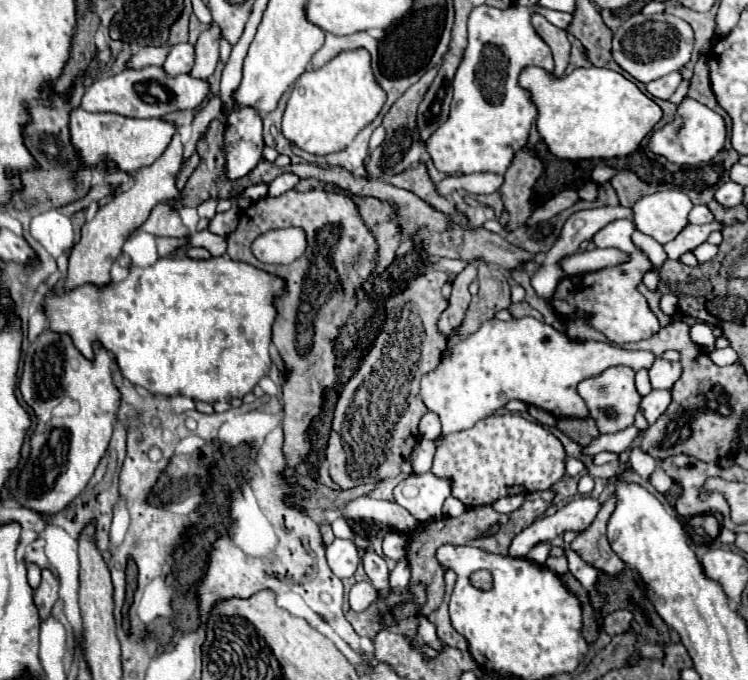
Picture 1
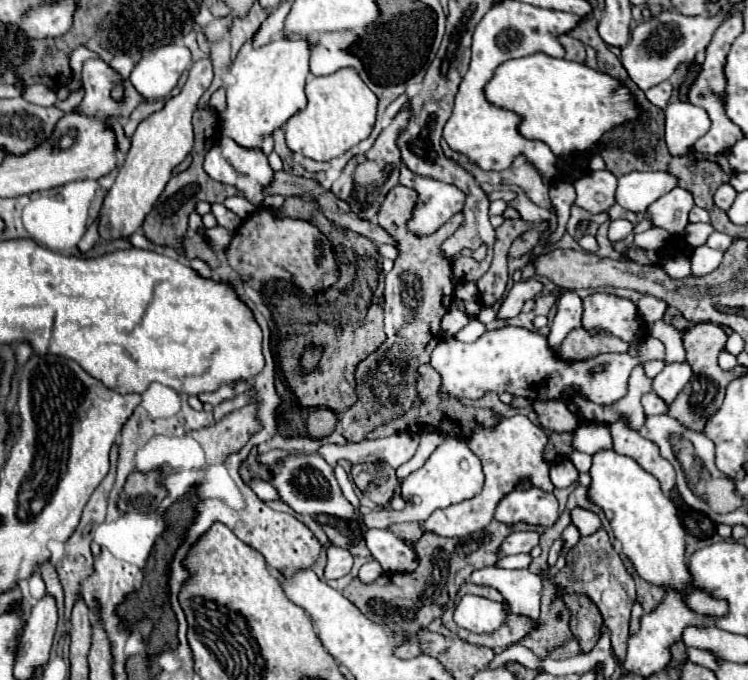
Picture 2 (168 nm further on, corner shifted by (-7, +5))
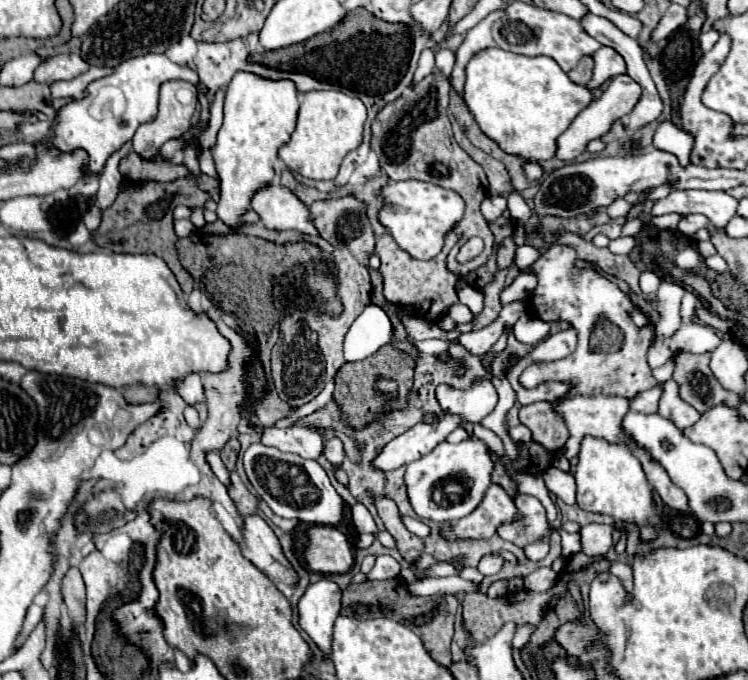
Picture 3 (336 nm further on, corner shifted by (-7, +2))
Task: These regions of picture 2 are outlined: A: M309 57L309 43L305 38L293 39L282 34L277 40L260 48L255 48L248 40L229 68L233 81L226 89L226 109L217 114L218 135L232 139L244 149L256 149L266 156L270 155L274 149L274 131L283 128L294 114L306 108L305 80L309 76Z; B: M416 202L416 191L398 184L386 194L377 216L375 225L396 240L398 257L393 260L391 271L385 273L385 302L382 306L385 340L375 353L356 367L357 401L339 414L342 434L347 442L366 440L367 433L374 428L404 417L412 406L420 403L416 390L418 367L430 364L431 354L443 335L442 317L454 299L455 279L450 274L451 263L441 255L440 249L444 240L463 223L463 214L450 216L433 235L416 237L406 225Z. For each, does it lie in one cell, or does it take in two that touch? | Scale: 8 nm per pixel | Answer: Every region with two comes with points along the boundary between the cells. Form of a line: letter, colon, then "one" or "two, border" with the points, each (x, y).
A: one
B: one

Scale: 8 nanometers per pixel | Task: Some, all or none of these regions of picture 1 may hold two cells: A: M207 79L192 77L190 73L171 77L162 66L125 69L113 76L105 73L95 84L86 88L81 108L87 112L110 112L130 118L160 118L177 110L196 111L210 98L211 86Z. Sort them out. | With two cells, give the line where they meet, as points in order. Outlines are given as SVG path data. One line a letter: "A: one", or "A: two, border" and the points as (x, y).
A: one

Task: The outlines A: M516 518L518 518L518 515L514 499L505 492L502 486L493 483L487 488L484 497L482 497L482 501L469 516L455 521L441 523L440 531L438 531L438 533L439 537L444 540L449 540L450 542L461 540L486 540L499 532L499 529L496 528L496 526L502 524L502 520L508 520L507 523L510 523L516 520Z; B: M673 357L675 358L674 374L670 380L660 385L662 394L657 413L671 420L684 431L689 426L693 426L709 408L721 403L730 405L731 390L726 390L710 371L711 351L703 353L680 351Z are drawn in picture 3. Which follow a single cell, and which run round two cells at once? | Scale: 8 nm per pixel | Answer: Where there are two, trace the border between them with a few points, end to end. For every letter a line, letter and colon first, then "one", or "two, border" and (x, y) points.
A: one
B: two, border (672, 377), (679, 386), (679, 395), (701, 414)

